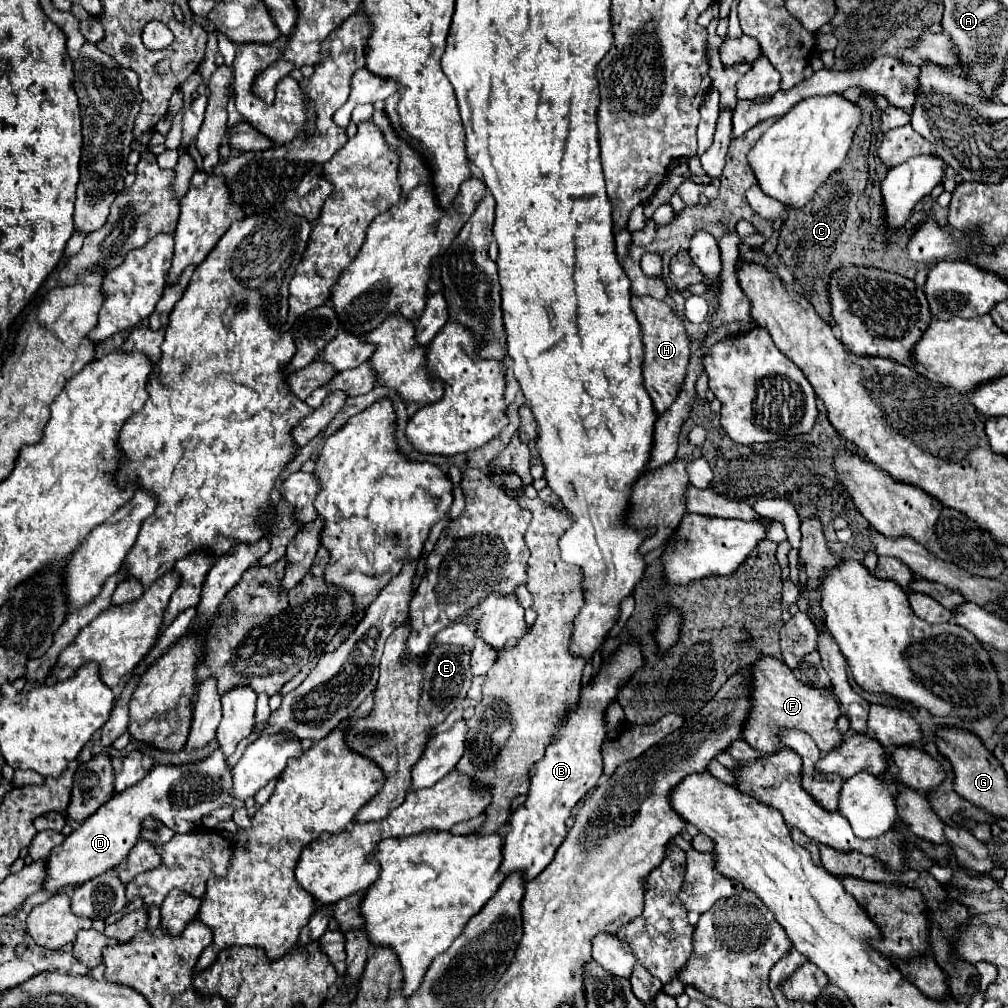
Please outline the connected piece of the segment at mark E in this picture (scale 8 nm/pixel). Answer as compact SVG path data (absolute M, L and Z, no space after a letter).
M402 624L386 640L374 708L370 714L358 718L346 734L348 746L374 760L386 776L384 788L360 808L356 822L382 820L392 808L404 802L410 792L410 766L414 766L422 756L430 730L446 720L446 716L466 698L466 692L472 686L470 648L460 644L438 644L426 656L420 654L418 658L406 658L406 634L410 634L410 626Z

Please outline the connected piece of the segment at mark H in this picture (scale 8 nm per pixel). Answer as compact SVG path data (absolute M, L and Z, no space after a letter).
M632 296L630 308L642 326L642 336L644 336L644 348L646 348L644 384L654 402L656 412L664 414L676 400L678 392L682 390L686 366L690 360L690 342L682 320L674 314L674 310L666 302L654 300L650 296Z

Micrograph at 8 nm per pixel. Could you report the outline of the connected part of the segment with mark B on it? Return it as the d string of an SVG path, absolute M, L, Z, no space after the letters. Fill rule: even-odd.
M636 642L622 644L620 650L614 652L610 664L600 670L600 674L588 688L582 690L578 710L568 714L566 726L546 748L544 758L532 768L528 798L512 814L510 832L506 834L504 840L504 852L502 852L504 860L500 872L512 874L516 870L522 870L526 874L526 880L532 880L550 864L558 846L568 834L566 820L570 818L572 808L586 796L590 788L596 786L598 778L602 776L600 746L606 738L606 728L604 728L606 706L616 698L618 686L626 682L628 676L632 676L634 670L642 666L642 662L644 662L642 650Z

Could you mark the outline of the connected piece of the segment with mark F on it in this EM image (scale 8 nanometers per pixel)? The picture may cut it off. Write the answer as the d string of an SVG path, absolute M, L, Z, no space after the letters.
M764 656L754 664L752 684L754 684L752 712L744 726L744 740L754 750L762 754L778 752L782 748L780 742L782 728L796 728L810 734L822 752L830 752L842 744L842 734L836 728L836 720L842 712L830 690L810 688L802 684L784 662L778 662L776 658L770 656Z

